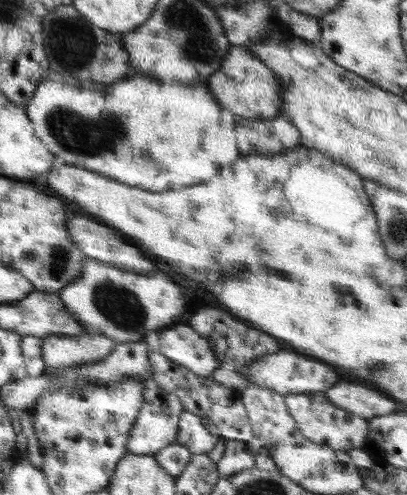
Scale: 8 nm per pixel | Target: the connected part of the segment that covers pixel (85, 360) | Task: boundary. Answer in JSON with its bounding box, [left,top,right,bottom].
[41,334,115,366]

